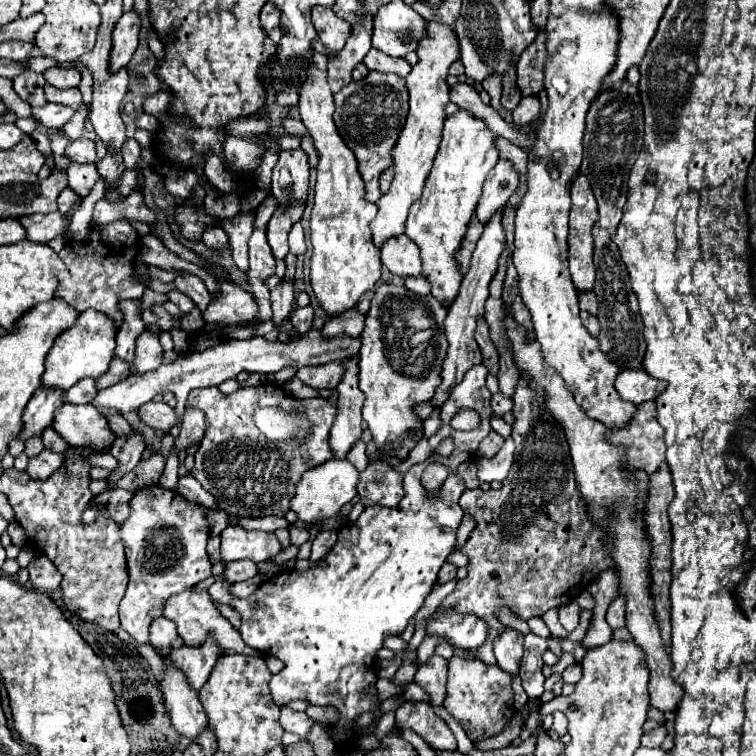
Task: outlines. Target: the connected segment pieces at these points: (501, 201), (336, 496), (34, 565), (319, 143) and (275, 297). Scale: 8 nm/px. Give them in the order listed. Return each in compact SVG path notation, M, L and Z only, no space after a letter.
M498 160L492 174L484 182L484 190L476 208L476 216L480 222L488 222L488 218L508 202L508 198L516 192L519 186L519 177L513 171L509 160Z
M328 460L316 468L310 468L300 478L300 484L296 486L296 496L290 502L290 508L298 512L298 518L304 522L320 522L326 518L336 516L336 512L350 502L356 496L356 484L358 484L358 470L348 460Z
M37 553L30 561L28 572L30 572L32 586L38 592L52 594L62 584L62 574L58 572L56 566L52 566L52 562L48 562L48 558L42 553Z
M314 52L312 54L312 66L310 66L310 76L308 82L304 84L304 88L300 88L300 116L304 126L308 128L308 134L312 138L312 144L318 152L318 182L314 188L314 208L312 208L312 216L310 216L310 240L312 240L312 262L310 262L310 284L312 290L318 298L318 302L322 304L322 308L330 314L338 314L344 312L348 308L352 308L358 298L366 292L372 290L374 284L380 278L380 250L372 240L372 232L370 232L370 222L374 220L374 216L378 214L378 206L368 202L364 198L364 182L362 176L358 172L358 164L356 158L352 154L352 150L348 150L348 146L344 144L344 140L338 136L332 114L334 114L334 102L332 102L332 92L330 86L326 82L326 56Z
M284 282L276 288L270 290L272 294L272 310L274 310L274 316L272 316L272 322L274 326L282 326L284 320L288 320L292 308L294 308L294 286L290 282Z

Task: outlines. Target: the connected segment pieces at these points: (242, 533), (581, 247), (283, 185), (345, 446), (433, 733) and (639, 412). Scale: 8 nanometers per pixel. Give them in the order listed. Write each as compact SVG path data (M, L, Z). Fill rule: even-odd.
M228 526L222 530L222 560L252 560L256 564L276 556L282 548L272 532L244 530L242 526Z
M584 174L576 176L570 192L572 192L570 234L568 234L570 274L578 290L592 290L596 278L592 262L592 226L598 218L598 208L590 182Z
M300 148L278 152L278 162L272 170L272 196L280 206L288 206L292 200L306 202L308 176L310 164Z
M358 356L342 358L344 376L338 384L338 414L330 430L330 446L336 458L344 458L352 444L362 436L364 392L358 388Z
M402 702L396 710L398 728L410 728L422 736L436 752L456 750L456 738L448 724L428 702Z
M648 400L636 406L636 416L630 426L624 428L624 444L628 440L628 468L644 468L648 474L658 472L656 468L664 462L664 430L656 422L654 402Z

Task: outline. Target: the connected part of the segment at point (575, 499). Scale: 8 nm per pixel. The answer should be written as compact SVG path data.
M518 382L512 400L514 400L512 414L516 418L516 422L512 424L512 438L516 442L516 452L514 452L516 458L512 470L506 476L504 486L500 490L484 492L476 488L476 490L466 490L462 494L460 506L468 516L476 520L478 526L472 530L470 538L460 548L460 552L468 556L468 576L460 580L458 584L460 590L454 590L440 604L440 608L474 612L488 620L492 632L488 636L488 642L480 650L476 650L478 658L486 664L496 664L492 644L506 630L506 626L496 618L498 608L508 608L512 614L516 614L522 620L528 620L532 616L542 616L550 608L560 608L572 602L574 596L586 590L598 574L612 568L612 560L602 550L604 532L588 518L584 510L584 500L576 490L574 468L568 454L564 432L560 430L560 426L556 426L556 422L552 422L552 418L548 418L548 412L540 406L540 398L536 398L536 394L532 394L532 390L524 386L524 382Z

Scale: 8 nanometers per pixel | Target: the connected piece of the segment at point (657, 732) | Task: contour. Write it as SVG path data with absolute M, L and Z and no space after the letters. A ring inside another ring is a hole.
M658 726L658 728L654 728L654 730L650 730L650 732L646 732L646 734L642 736L642 744L648 746L648 748L658 748L658 746L664 742L666 734L668 734L666 728L664 728L664 726Z

